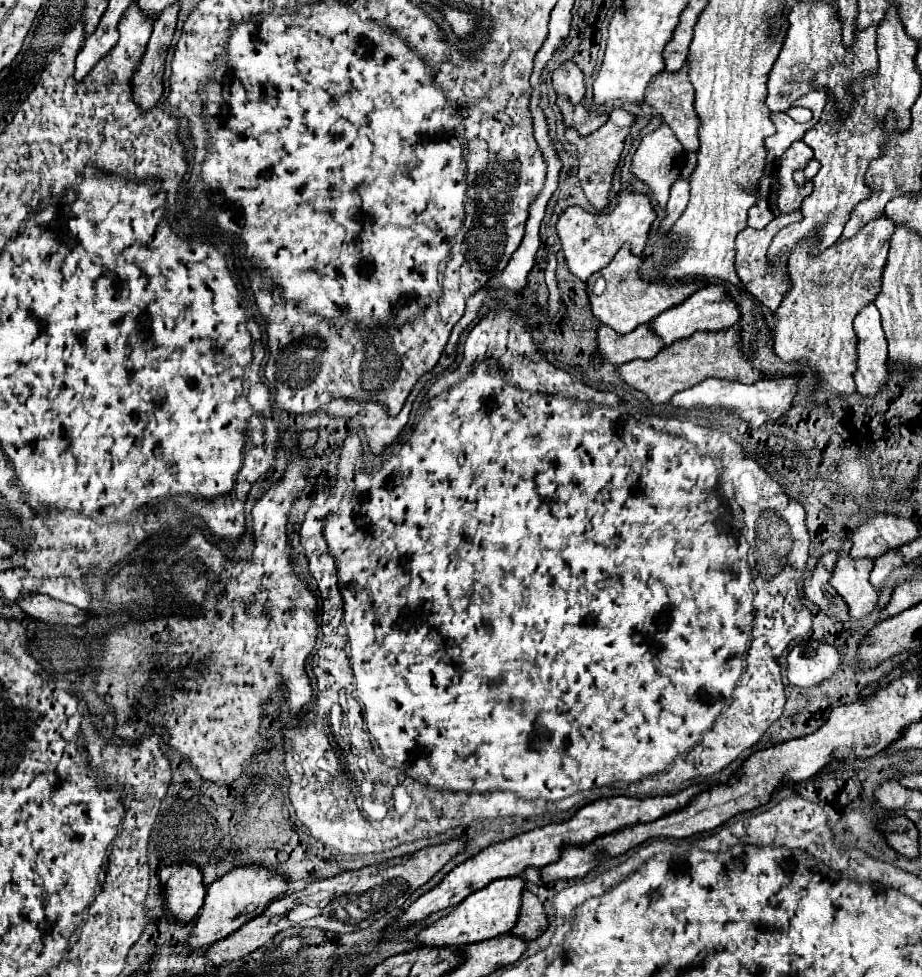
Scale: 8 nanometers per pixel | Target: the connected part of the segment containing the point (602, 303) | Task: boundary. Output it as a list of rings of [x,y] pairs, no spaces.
[[[623,244],[621,250],[611,260],[611,264],[587,280],[589,294],[591,294],[591,308],[593,308],[595,318],[601,324],[611,326],[619,334],[633,332],[637,326],[647,324],[649,320],[653,320],[655,316],[659,316],[667,308],[673,308],[673,306],[681,304],[681,300],[687,300],[697,288],[705,286],[705,282],[679,282],[679,280],[675,280],[669,284],[669,282],[643,280],[643,276],[639,272],[641,262],[643,260],[639,256],[631,254],[629,244]]]

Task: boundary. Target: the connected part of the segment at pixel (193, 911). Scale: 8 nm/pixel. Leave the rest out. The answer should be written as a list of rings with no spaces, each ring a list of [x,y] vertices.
[[[173,864],[161,870],[161,884],[165,884],[167,912],[181,922],[191,920],[203,906],[205,886],[201,870],[195,864]]]

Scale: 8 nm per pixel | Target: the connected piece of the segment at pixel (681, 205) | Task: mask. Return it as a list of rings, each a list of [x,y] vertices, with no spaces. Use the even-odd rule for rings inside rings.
[[[681,176],[671,188],[671,198],[667,202],[667,218],[661,222],[661,230],[669,230],[675,224],[675,220],[685,210],[687,202],[689,202],[689,182],[687,178]]]

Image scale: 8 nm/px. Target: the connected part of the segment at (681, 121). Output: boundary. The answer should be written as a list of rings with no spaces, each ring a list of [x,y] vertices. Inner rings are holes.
[[[683,66],[679,72],[659,72],[653,78],[653,84],[649,84],[649,92],[645,92],[645,102],[663,116],[665,124],[675,132],[677,140],[685,146],[687,152],[695,152],[699,148],[699,142],[697,142],[699,120],[693,108],[695,96],[693,96],[693,86],[687,76],[687,66]]]

